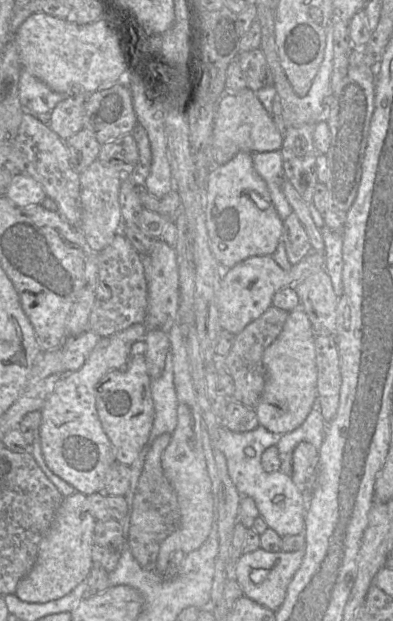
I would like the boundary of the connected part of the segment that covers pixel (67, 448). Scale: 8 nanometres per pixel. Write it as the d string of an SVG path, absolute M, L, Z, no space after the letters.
M138 323L101 337L83 366L61 377L41 409L39 433L47 467L86 496L104 492L107 472L116 463L114 447L104 432L97 413L97 384L111 370L121 369L127 364L132 344L144 339L148 329L145 323Z

